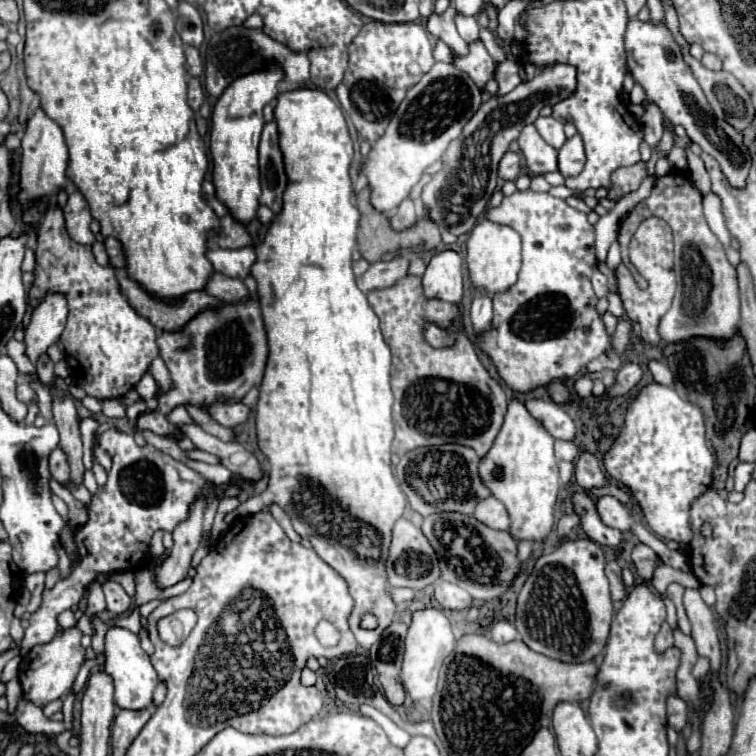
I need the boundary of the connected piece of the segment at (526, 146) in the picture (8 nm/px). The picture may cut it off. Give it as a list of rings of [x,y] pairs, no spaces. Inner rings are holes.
[[[533,124],[523,128],[519,136],[519,146],[527,160],[527,168],[533,174],[545,174],[557,170],[557,150],[539,136]]]

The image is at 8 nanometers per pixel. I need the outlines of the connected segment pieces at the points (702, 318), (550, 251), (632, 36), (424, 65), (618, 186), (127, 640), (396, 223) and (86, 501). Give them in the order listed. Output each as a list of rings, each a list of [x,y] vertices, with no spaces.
[[[667,174],[655,180],[653,192],[647,200],[639,202],[629,216],[623,218],[619,228],[619,244],[623,264],[627,266],[627,246],[637,226],[649,216],[663,218],[675,234],[675,274],[677,292],[671,310],[661,318],[659,334],[665,342],[683,342],[689,338],[713,338],[717,342],[729,342],[739,332],[741,306],[739,306],[739,286],[737,272],[727,262],[725,252],[717,236],[709,230],[703,208],[701,194],[693,186],[687,174]]]
[[[515,192],[513,196],[505,196],[499,208],[489,208],[485,218],[515,228],[523,240],[523,266],[519,270],[517,282],[493,296],[493,320],[491,328],[483,334],[477,334],[477,346],[491,358],[499,378],[513,390],[513,392],[531,392],[557,378],[571,378],[589,360],[603,354],[609,348],[609,334],[605,332],[603,320],[595,312],[597,296],[591,288],[591,274],[597,264],[593,254],[595,232],[587,220],[585,212],[579,212],[565,204],[565,200],[555,198],[547,192]]]
[[[629,20],[625,32],[625,50],[627,50],[629,70],[635,82],[643,86],[647,94],[645,98],[647,104],[655,104],[671,124],[681,124],[687,130],[687,136],[693,142],[697,142],[703,152],[711,154],[719,162],[727,182],[733,188],[743,190],[751,170],[751,156],[749,156],[749,148],[743,142],[743,134],[737,132],[727,122],[721,122],[713,114],[701,86],[693,78],[693,74],[689,74],[689,68],[685,66],[681,58],[681,50],[675,44],[673,34],[669,34],[669,28],[653,26],[651,22]]]
[[[367,22],[349,44],[349,68],[335,90],[357,132],[369,142],[375,142],[385,132],[385,126],[405,98],[407,90],[415,86],[421,76],[433,68],[433,64],[433,46],[425,24]]]
[[[639,162],[637,166],[621,167],[621,170],[613,172],[609,199],[618,201],[623,196],[636,191],[645,176],[647,176],[645,174],[645,162]]]
[[[111,626],[105,638],[105,666],[103,670],[113,678],[115,684],[115,704],[123,710],[145,710],[153,708],[153,690],[159,684],[159,676],[151,666],[149,656],[143,652],[139,644],[139,636],[125,630]]]
[[[405,198],[405,200],[399,204],[397,212],[389,218],[389,224],[391,224],[393,230],[399,232],[399,230],[407,230],[407,228],[415,226],[417,220],[419,220],[419,216],[417,216],[415,202],[413,202],[411,198]]]
[[[71,481],[67,484],[66,488],[72,493],[72,495],[79,501],[83,501],[83,504],[88,507],[91,502],[91,493],[88,489],[81,484],[81,486],[75,486]]]

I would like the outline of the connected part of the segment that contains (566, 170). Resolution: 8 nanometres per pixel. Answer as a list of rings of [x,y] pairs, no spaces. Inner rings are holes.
[[[579,134],[569,138],[561,148],[559,148],[559,172],[567,176],[577,176],[585,166],[585,150],[583,150],[583,140]]]

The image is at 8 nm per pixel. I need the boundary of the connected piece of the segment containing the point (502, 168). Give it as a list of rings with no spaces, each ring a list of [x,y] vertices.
[[[507,152],[499,164],[499,176],[503,180],[517,180],[517,176],[521,174],[521,158],[515,152]]]

